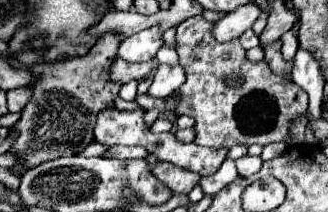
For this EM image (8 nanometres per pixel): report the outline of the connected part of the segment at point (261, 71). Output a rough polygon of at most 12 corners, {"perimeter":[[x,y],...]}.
{"perimeter":[[202,16],[176,28],[186,82],[174,110],[194,142],[296,142],[308,94],[216,42]]}

